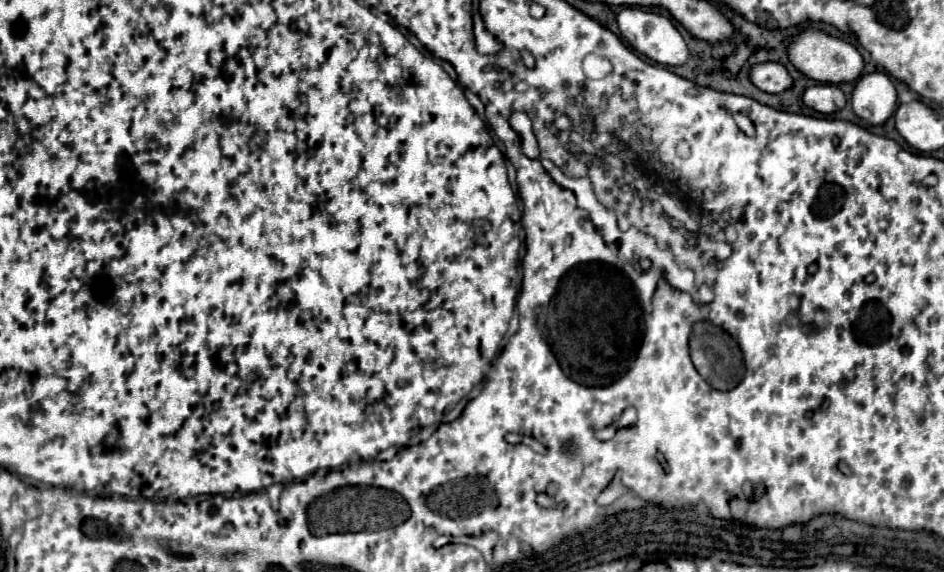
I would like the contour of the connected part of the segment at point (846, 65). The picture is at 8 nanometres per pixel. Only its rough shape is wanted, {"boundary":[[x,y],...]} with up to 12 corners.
{"boundary":[[807,29],[791,41],[803,75],[855,81],[863,57],[851,43]]}

